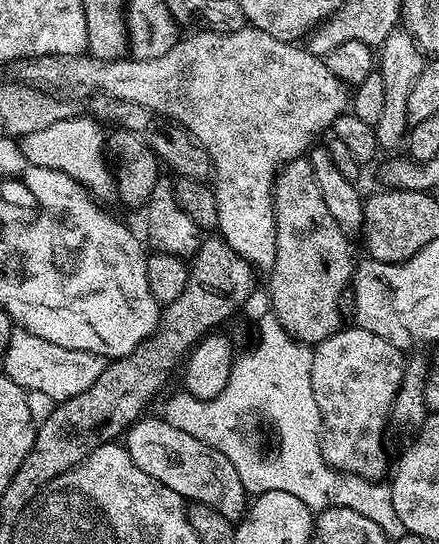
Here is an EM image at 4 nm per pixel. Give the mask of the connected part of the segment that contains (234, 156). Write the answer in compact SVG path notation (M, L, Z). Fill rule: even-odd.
M247 26L236 30L235 32L207 32L205 30L194 30L189 34L183 35L172 46L172 50L168 50L168 54L160 54L160 58L148 58L147 60L136 60L133 58L123 58L120 60L98 60L95 56L83 54L80 56L40 56L36 60L28 60L17 65L17 79L23 85L37 88L43 92L51 94L61 94L66 98L74 98L70 96L86 96L91 94L101 94L111 96L112 98L120 98L124 102L136 102L140 106L144 106L148 110L152 110L157 116L161 116L178 124L189 134L196 143L210 155L210 167L212 169L212 187L214 189L214 197L216 198L216 206L218 207L218 227L223 240L228 246L232 246L232 250L236 254L240 254L240 258L247 260L259 273L269 273L270 267L274 264L276 258L276 226L274 225L274 177L278 175L279 168L283 164L287 164L290 160L297 160L311 147L314 136L329 129L333 125L337 116L343 115L348 108L348 88L343 84L340 78L336 78L328 70L325 59L321 56L315 56L313 52L305 47L300 47L297 43L288 41L280 41L268 34L265 27Z

